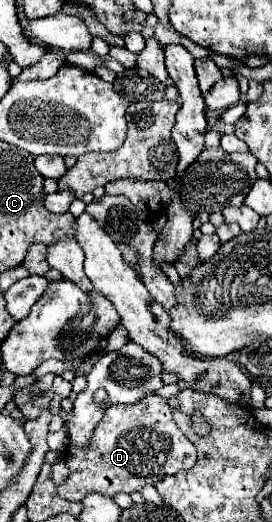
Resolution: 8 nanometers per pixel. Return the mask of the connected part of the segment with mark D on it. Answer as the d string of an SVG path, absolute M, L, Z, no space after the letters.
M147 395L131 405L107 405L101 423L97 423L87 447L69 447L69 479L57 487L59 497L81 501L87 493L113 497L115 493L133 493L145 485L155 485L167 475L191 469L197 461L193 443L179 431L173 421L167 399Z

